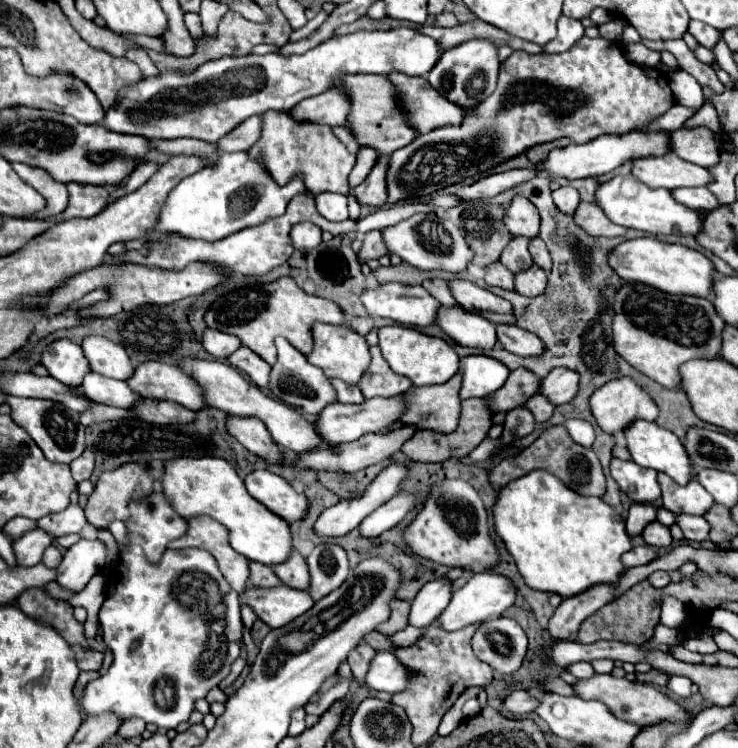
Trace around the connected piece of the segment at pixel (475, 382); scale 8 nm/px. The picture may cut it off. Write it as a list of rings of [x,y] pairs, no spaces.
[[[464,356],[462,364],[462,390],[460,398],[486,398],[504,386],[510,370],[488,356]]]

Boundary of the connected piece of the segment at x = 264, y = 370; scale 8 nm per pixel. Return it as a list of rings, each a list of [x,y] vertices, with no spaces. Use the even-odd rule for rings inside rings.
[[[240,346],[234,354],[230,354],[230,356],[228,356],[228,364],[230,364],[230,366],[234,366],[236,370],[240,370],[240,372],[248,374],[248,376],[250,376],[250,380],[252,380],[256,386],[260,386],[260,388],[268,386],[270,364],[268,364],[268,362],[264,362],[260,356],[256,356],[250,348]]]

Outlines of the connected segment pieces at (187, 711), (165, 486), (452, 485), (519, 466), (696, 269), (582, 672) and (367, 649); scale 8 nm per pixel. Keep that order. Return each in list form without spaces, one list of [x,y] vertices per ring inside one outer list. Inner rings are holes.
[[[112,522],[110,532],[118,542],[120,560],[110,576],[108,594],[100,608],[100,624],[104,628],[104,642],[114,650],[114,662],[104,676],[92,680],[86,686],[78,704],[90,716],[110,710],[118,712],[126,720],[138,716],[144,722],[152,722],[160,728],[176,728],[178,724],[188,722],[194,710],[194,702],[206,698],[210,688],[218,686],[230,674],[232,662],[240,656],[242,620],[238,594],[228,586],[224,576],[220,576],[216,560],[206,550],[166,550],[158,564],[150,564],[142,552],[128,552],[128,530],[124,522]],[[136,640],[140,640],[140,644],[136,650],[132,650]],[[160,678],[170,680],[174,686],[174,706],[168,710],[158,708],[154,700],[154,686]]]
[[[174,458],[164,464],[162,474],[162,492],[164,498],[168,498],[168,504],[182,516],[198,516],[206,514],[220,524],[228,528],[228,542],[230,546],[244,554],[248,560],[260,562],[260,564],[280,564],[284,562],[292,546],[292,532],[288,522],[284,522],[280,516],[272,514],[268,508],[264,508],[256,498],[252,498],[244,486],[244,480],[236,474],[236,470],[224,462],[222,458]]]
[[[442,480],[432,484],[422,510],[406,526],[402,540],[412,550],[412,554],[450,568],[486,572],[500,562],[500,554],[490,534],[488,512],[482,504],[482,498],[464,480]]]
[[[550,426],[542,432],[542,436],[528,446],[526,450],[522,450],[520,454],[508,456],[504,458],[498,466],[494,466],[490,470],[490,484],[494,486],[494,490],[502,490],[508,482],[532,472],[532,470],[548,470],[550,474],[554,474],[556,478],[560,478],[570,490],[574,490],[580,496],[604,496],[606,492],[606,478],[604,478],[604,470],[600,466],[600,460],[596,458],[596,454],[590,448],[584,448],[580,444],[576,444],[570,434],[566,432],[566,428],[562,426]]]
[[[656,238],[624,240],[612,250],[610,266],[626,282],[642,282],[658,290],[666,290],[668,294],[690,294],[700,298],[708,298],[712,294],[714,282],[712,262],[704,254],[690,250],[682,244],[668,244]]]
[[[576,662],[576,664],[572,664],[572,666],[568,666],[566,668],[568,672],[572,672],[576,678],[592,678],[596,672],[594,672],[594,668],[588,664],[588,662]]]
[[[360,642],[360,646],[356,646],[356,650],[352,650],[352,654],[348,654],[348,664],[350,664],[352,674],[358,682],[364,682],[370,660],[374,656],[376,656],[376,650],[372,646],[368,646],[366,642]]]

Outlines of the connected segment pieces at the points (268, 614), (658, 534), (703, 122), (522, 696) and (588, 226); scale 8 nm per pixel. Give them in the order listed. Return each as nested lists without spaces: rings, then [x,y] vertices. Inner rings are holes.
[[[246,586],[242,602],[250,606],[256,616],[270,628],[280,628],[312,608],[314,600],[308,592],[294,590],[290,586],[276,586],[276,590],[258,590],[256,586]]]
[[[650,522],[644,532],[642,538],[646,540],[646,544],[656,546],[656,548],[668,548],[672,544],[672,536],[670,536],[670,528],[660,524],[660,522]]]
[[[704,104],[698,114],[694,118],[690,118],[684,128],[696,128],[696,126],[706,126],[712,132],[720,132],[720,122],[718,122],[718,114],[710,104]]]
[[[516,690],[504,700],[504,706],[506,706],[506,710],[510,710],[516,716],[526,716],[526,714],[534,712],[538,702],[536,702],[536,698],[532,694],[528,694],[524,690]]]
[[[580,202],[574,218],[576,218],[576,224],[592,236],[622,236],[626,232],[626,228],[612,224],[598,204]]]

